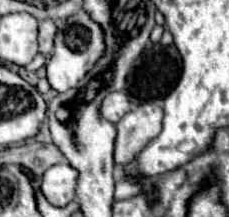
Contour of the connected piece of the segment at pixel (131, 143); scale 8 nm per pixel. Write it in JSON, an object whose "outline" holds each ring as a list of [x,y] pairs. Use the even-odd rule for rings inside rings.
{"outline":[[[146,102],[140,106],[134,106],[118,124],[116,124],[118,136],[116,136],[116,152],[114,160],[118,166],[126,168],[134,158],[140,154],[140,150],[160,134],[162,130],[162,108]]]}

